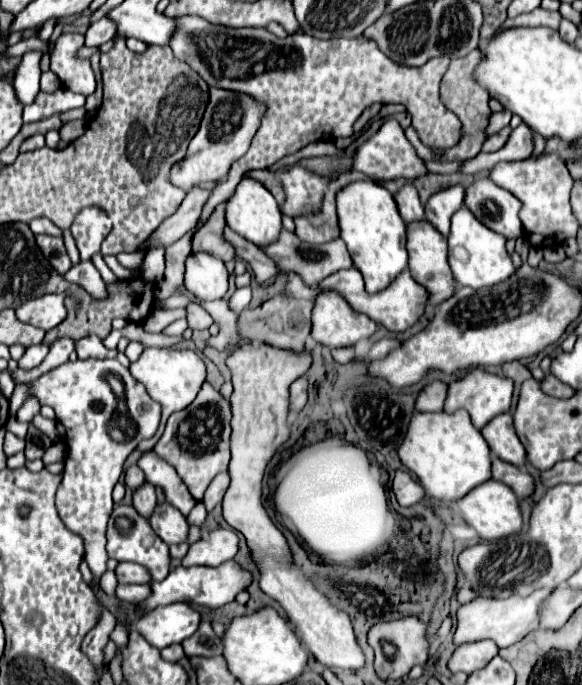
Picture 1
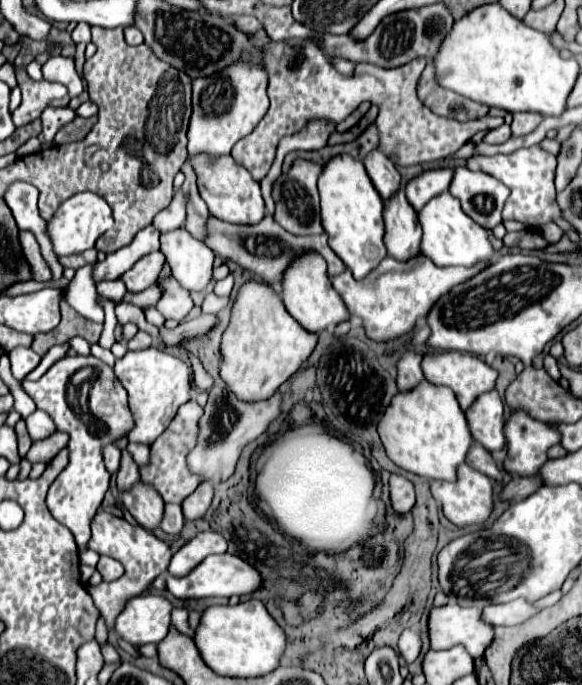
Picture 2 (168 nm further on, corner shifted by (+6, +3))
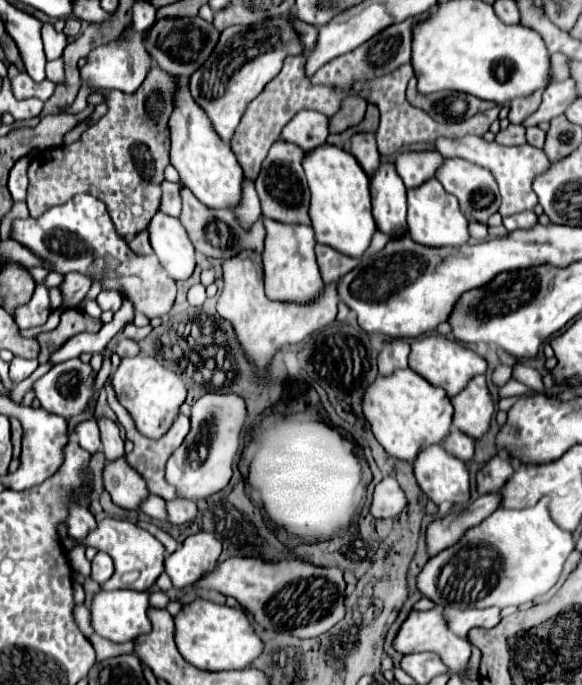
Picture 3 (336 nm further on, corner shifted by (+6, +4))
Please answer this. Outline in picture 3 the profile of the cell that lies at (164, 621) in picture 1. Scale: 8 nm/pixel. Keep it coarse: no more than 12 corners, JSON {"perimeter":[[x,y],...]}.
{"perimeter":[[98,590],[90,626],[112,642],[150,632],[148,592]]}

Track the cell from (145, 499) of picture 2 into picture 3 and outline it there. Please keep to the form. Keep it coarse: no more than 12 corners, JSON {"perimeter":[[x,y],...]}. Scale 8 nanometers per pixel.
{"perimeter":[[126,458],[106,462],[104,488],[114,504],[138,508],[146,482]]}

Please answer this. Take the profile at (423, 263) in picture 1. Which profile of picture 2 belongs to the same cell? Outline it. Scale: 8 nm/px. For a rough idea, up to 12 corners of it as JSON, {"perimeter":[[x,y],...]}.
{"perimeter":[[396,193],[384,201],[388,255],[420,255],[418,213]]}

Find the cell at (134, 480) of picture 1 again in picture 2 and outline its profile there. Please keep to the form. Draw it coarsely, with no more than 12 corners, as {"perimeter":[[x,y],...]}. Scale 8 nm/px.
{"perimeter":[[116,445],[104,451],[106,469],[116,475],[122,453]]}

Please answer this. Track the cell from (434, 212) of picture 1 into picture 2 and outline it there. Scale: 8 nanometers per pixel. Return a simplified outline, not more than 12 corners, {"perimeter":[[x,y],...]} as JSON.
{"perimeter":[[434,169],[406,185],[406,199],[420,211],[448,191],[452,169]]}

